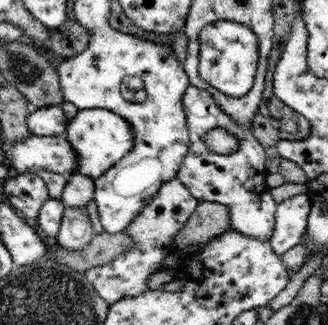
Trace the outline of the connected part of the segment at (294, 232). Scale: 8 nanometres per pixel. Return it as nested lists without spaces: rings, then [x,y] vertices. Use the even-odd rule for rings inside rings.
[[[306,193],[277,204],[275,226],[269,244],[278,257],[300,243],[307,232],[310,210],[310,198]]]

